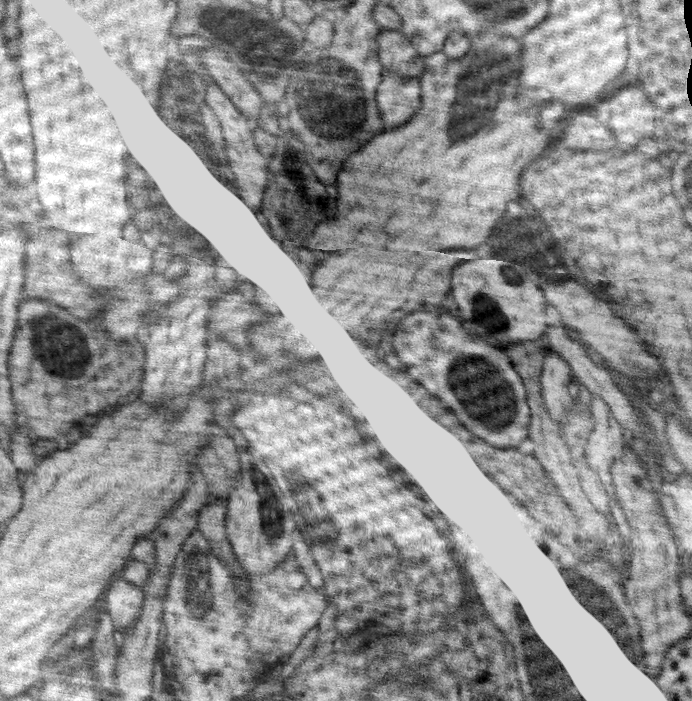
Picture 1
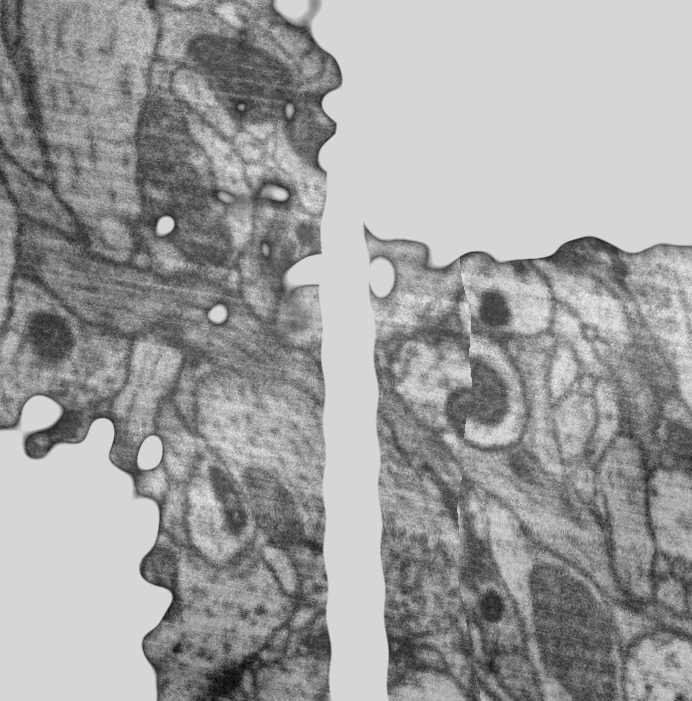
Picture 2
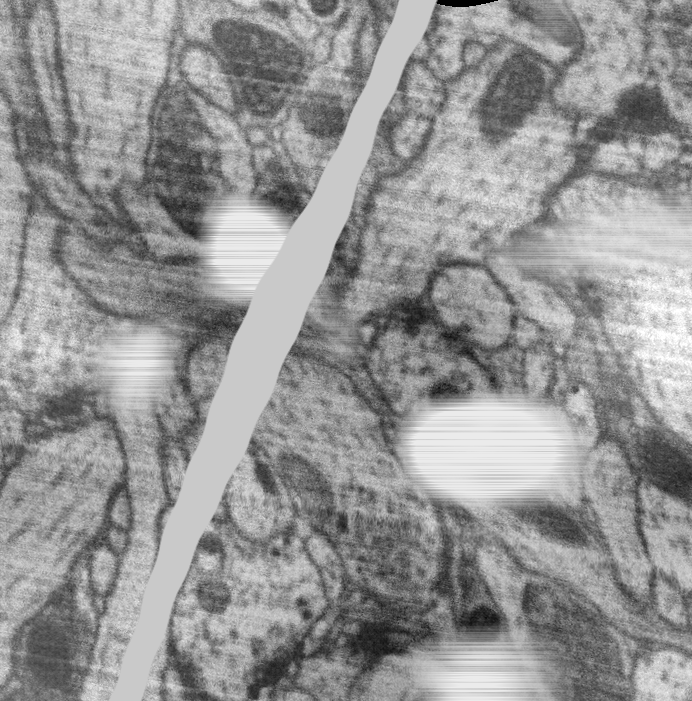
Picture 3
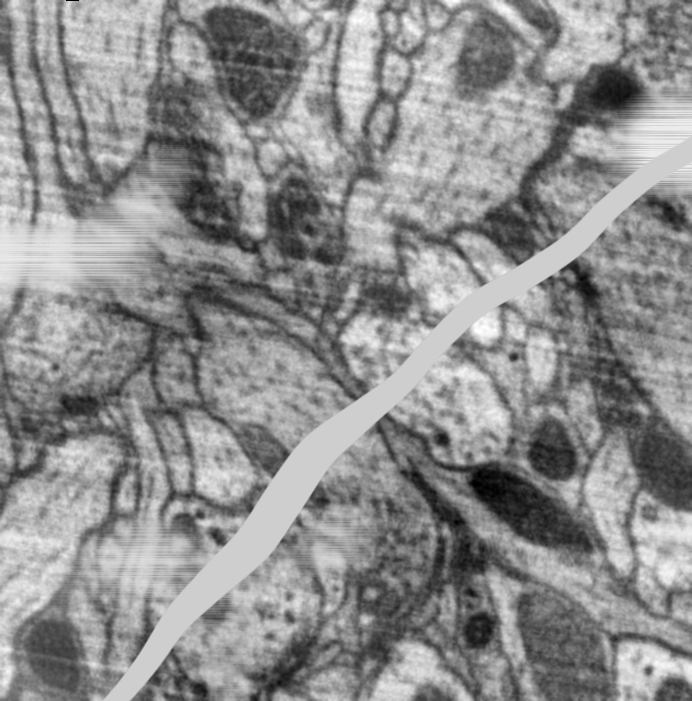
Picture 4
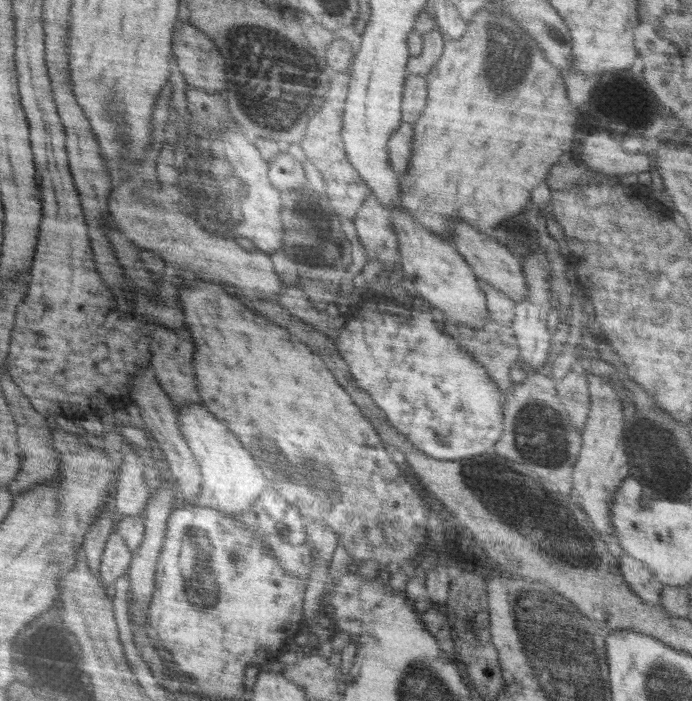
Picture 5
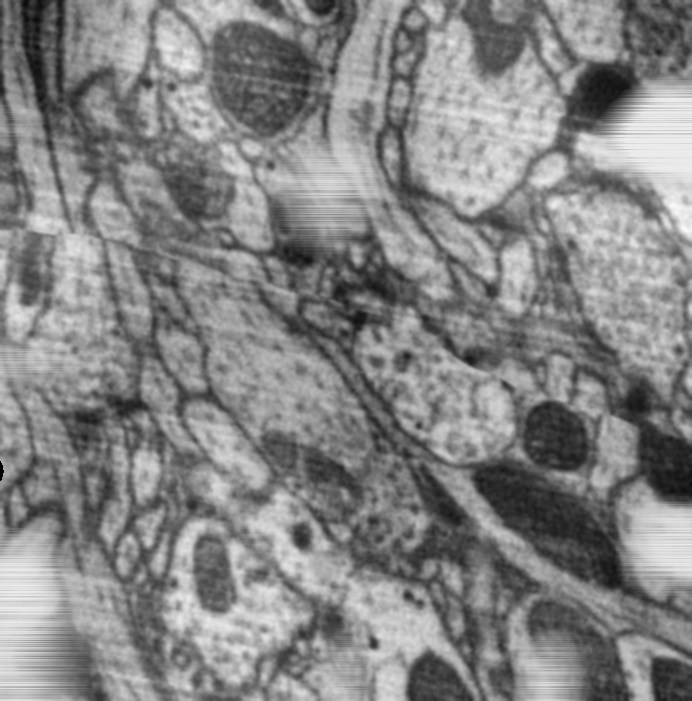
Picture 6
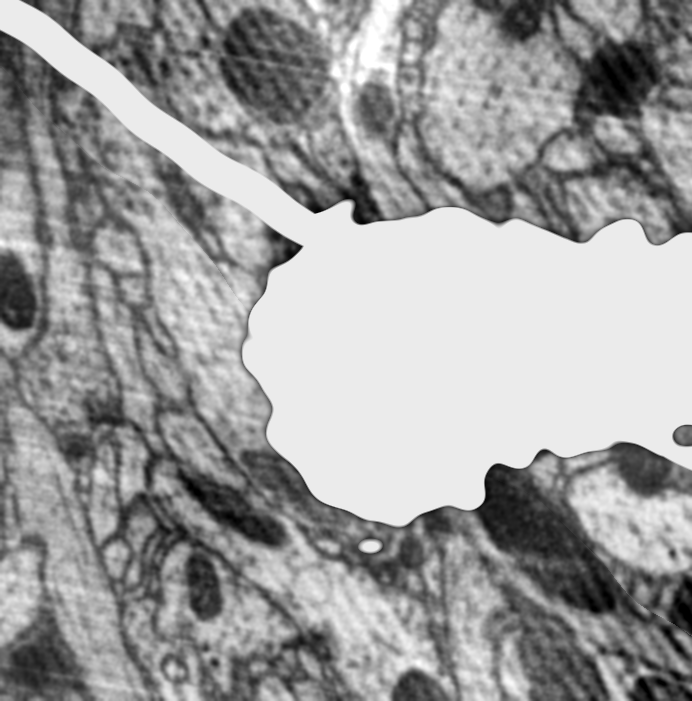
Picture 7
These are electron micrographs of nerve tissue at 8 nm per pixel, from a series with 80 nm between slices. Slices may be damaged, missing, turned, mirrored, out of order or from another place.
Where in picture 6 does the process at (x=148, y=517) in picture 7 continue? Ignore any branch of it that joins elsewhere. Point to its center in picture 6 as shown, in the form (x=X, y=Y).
(x=148, y=524)

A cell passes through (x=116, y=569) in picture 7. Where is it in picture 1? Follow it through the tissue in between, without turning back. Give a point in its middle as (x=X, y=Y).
(x=124, y=602)

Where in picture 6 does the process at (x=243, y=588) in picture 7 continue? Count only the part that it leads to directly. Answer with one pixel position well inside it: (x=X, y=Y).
(x=233, y=608)

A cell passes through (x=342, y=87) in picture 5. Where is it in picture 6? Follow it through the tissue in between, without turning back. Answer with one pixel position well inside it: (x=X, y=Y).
(x=311, y=145)

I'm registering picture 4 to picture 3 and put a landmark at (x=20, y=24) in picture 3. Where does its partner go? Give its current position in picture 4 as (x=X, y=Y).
(x=22, y=18)

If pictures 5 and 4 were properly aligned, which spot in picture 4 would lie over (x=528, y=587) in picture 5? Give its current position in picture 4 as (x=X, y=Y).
(x=534, y=594)

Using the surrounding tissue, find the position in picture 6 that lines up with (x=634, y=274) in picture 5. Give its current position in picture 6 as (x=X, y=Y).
(x=619, y=269)

